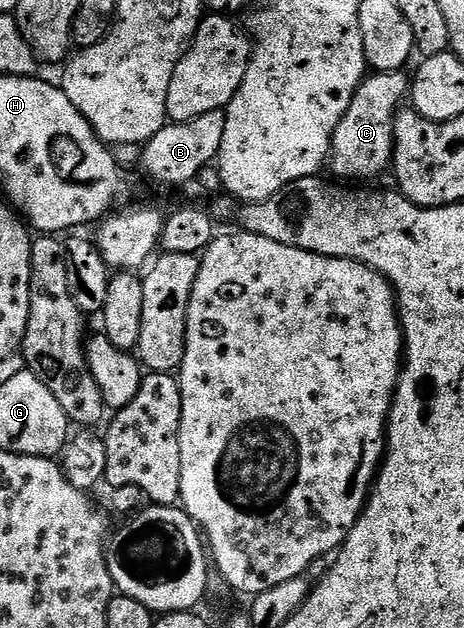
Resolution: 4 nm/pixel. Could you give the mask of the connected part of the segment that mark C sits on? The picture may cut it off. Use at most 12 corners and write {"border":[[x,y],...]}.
{"border":[[371,72],[332,135],[328,169],[370,183],[391,168],[405,72]]}

